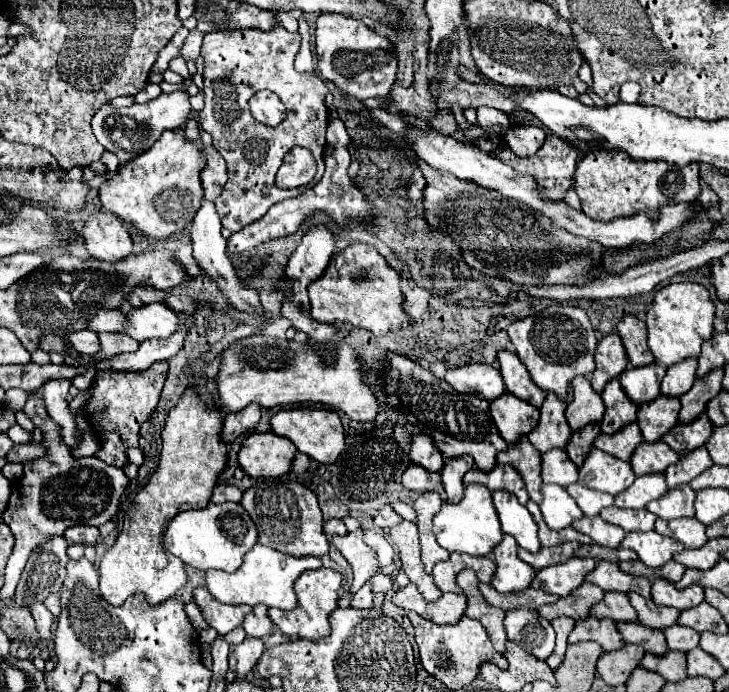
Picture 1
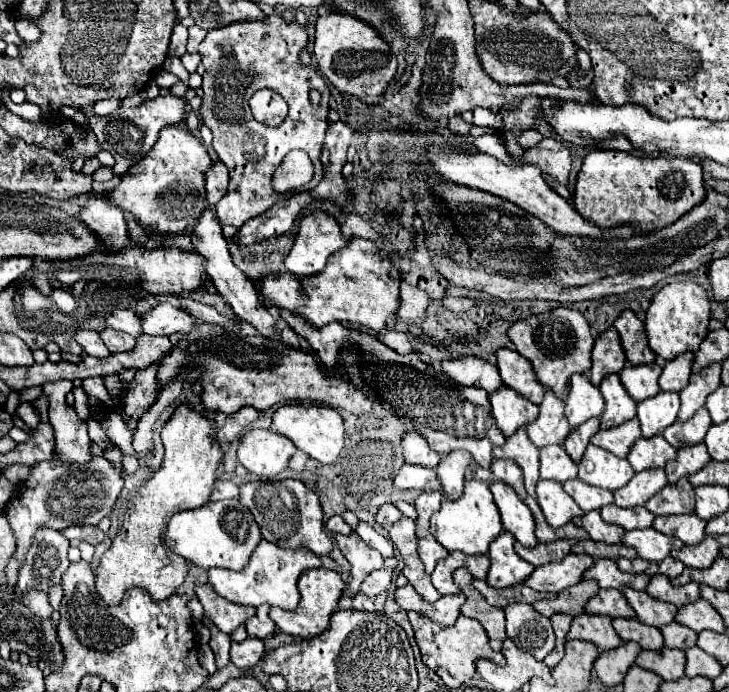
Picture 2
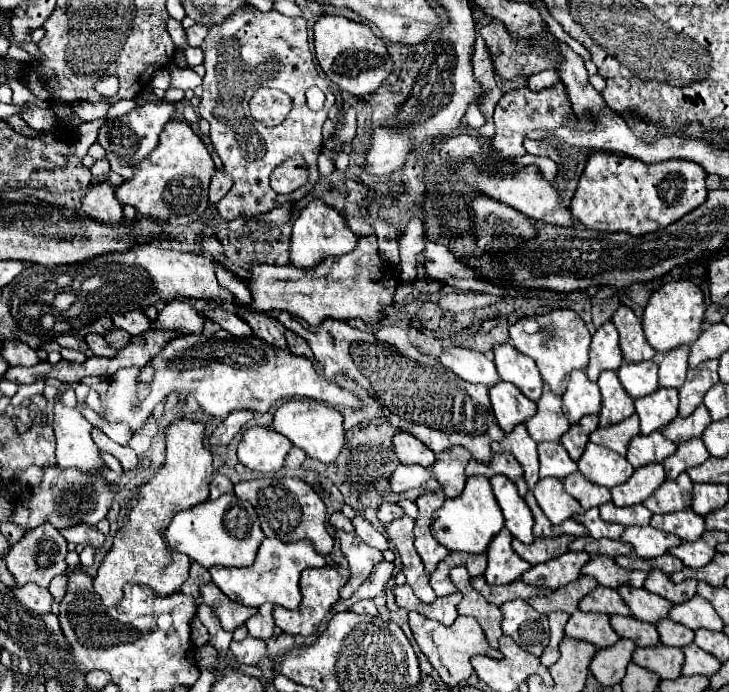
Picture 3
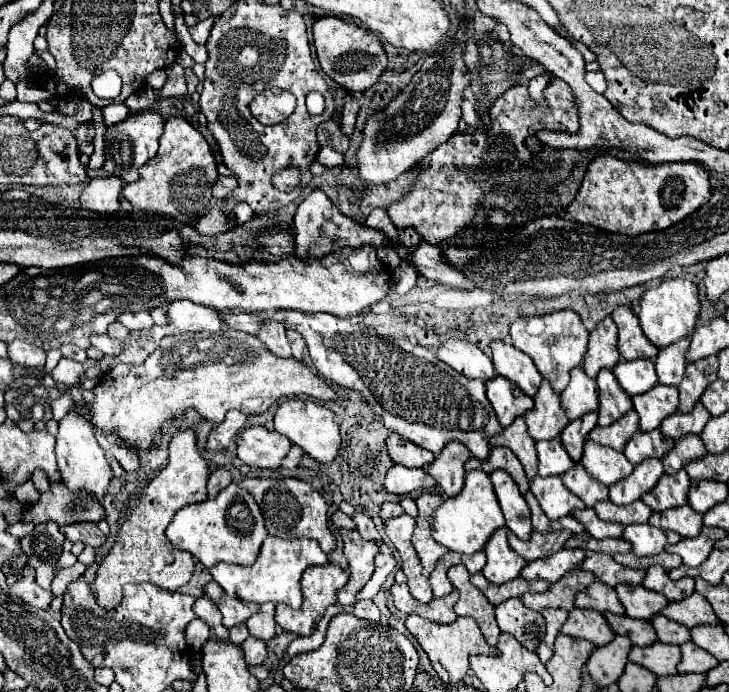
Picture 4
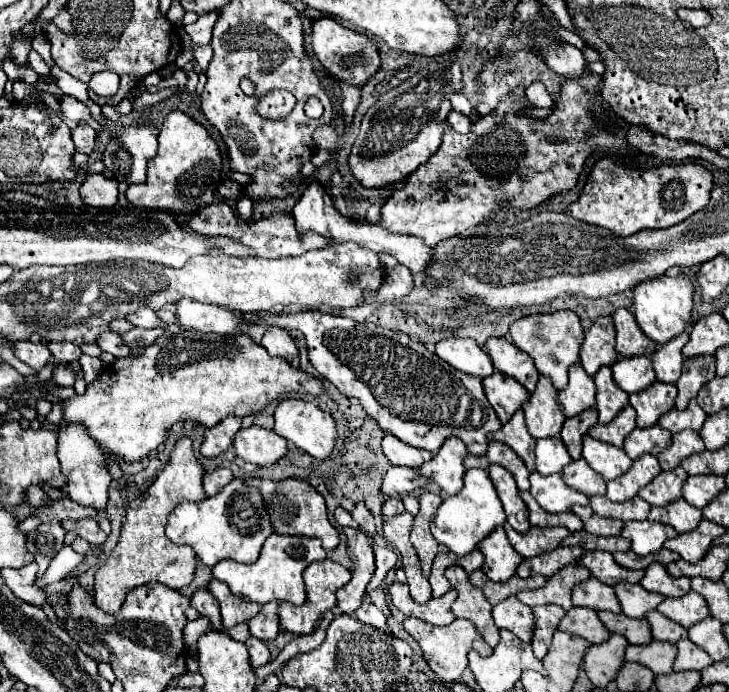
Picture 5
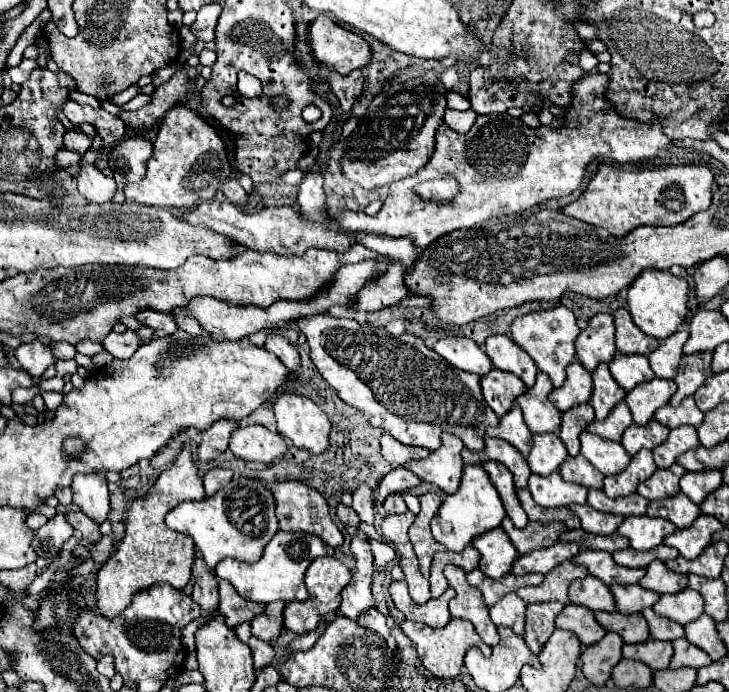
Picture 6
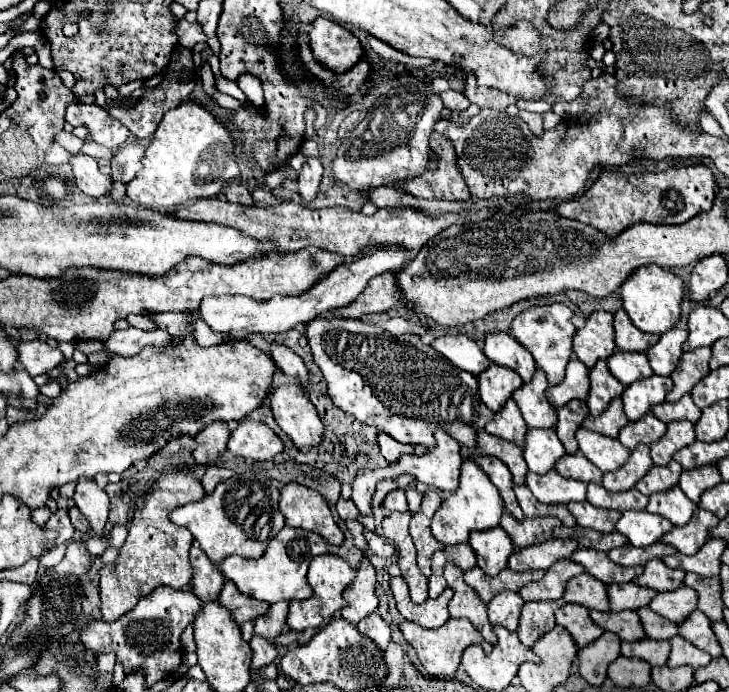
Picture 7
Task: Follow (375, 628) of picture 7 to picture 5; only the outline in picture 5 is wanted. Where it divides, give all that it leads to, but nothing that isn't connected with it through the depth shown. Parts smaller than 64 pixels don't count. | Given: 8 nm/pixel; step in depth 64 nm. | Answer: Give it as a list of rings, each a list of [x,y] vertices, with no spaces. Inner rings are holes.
[[[366,600],[366,604],[364,604],[362,608],[358,608],[354,614],[356,614],[356,618],[358,618],[360,622],[364,622],[364,624],[372,624],[372,626],[376,626],[376,628],[384,628],[384,626],[386,626],[384,614],[382,614],[370,600]]]

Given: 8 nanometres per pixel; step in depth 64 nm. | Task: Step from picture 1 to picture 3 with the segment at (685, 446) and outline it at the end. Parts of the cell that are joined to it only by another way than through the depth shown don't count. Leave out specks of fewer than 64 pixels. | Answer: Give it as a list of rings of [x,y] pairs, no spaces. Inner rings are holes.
[[[698,406],[692,416],[688,416],[688,418],[674,418],[674,422],[670,422],[662,430],[662,434],[668,440],[680,444],[680,442],[686,442],[686,440],[692,440],[692,438],[700,438],[710,422],[712,420],[710,420],[710,414],[708,414],[706,406]]]

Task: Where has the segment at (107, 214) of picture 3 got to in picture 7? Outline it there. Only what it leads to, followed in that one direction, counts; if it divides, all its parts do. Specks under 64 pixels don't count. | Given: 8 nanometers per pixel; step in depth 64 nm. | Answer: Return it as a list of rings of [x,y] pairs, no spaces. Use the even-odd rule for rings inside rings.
[[[74,154],[72,160],[70,160],[70,166],[74,170],[78,190],[84,192],[86,196],[98,200],[98,198],[104,198],[112,192],[112,182],[114,180],[98,170],[98,164],[92,156]]]

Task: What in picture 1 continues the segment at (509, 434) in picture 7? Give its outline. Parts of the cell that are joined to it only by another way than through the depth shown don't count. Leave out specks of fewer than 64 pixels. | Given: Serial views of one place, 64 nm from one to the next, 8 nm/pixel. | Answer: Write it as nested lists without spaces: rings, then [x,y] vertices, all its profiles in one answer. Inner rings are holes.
[[[520,438],[518,444],[508,446],[506,452],[498,454],[498,464],[514,466],[520,472],[520,476],[522,476],[522,480],[526,484],[530,500],[536,502],[536,504],[542,502],[542,492],[540,492],[540,486],[542,486],[540,454],[538,454],[538,450],[534,450],[534,446],[528,442],[528,438]]]

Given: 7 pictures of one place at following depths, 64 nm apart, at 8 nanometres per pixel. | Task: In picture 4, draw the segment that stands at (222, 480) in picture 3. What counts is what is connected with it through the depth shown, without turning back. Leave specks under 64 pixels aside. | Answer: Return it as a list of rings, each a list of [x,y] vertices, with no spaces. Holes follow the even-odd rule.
[[[218,468],[210,474],[210,480],[208,480],[208,498],[216,498],[220,490],[224,490],[228,484],[232,482],[230,478],[230,472],[224,470],[224,468]]]

